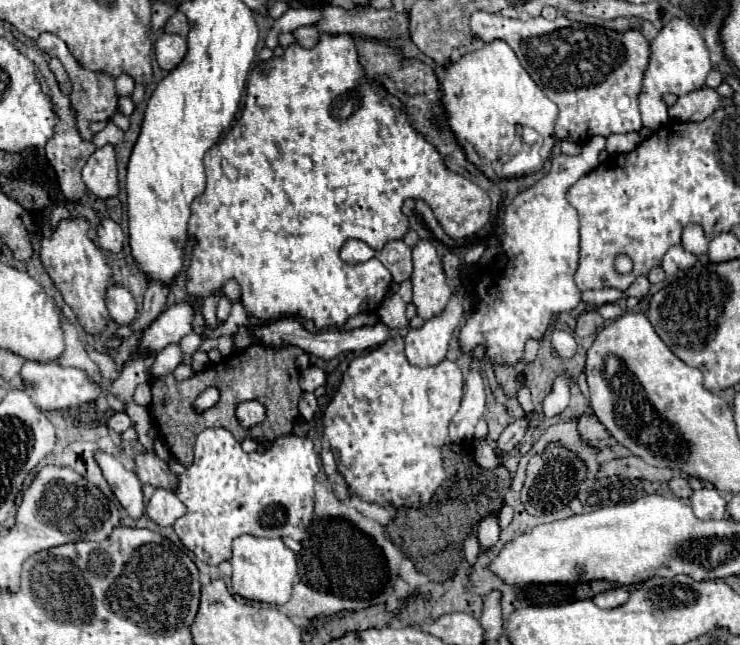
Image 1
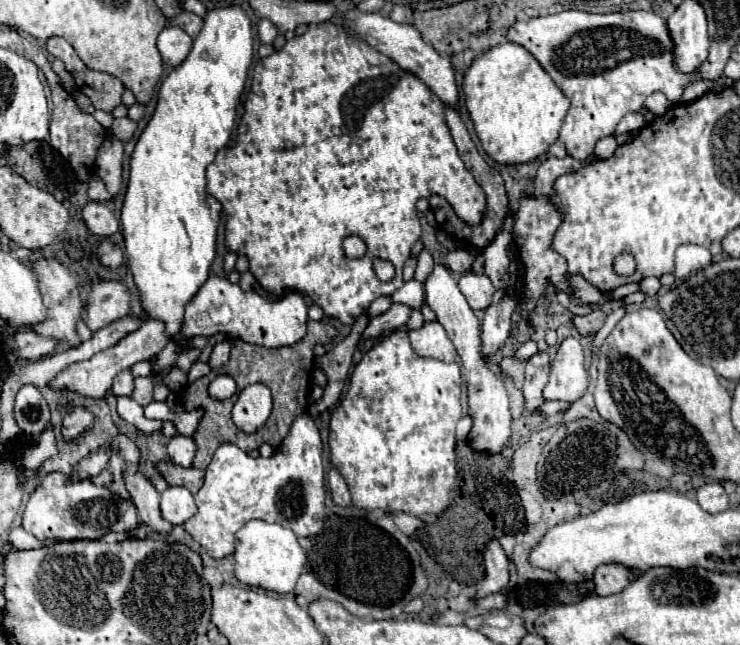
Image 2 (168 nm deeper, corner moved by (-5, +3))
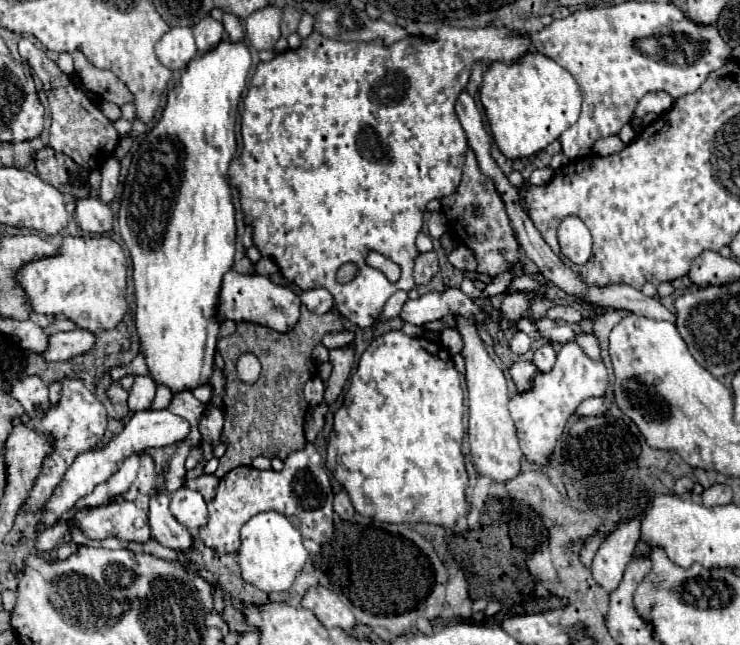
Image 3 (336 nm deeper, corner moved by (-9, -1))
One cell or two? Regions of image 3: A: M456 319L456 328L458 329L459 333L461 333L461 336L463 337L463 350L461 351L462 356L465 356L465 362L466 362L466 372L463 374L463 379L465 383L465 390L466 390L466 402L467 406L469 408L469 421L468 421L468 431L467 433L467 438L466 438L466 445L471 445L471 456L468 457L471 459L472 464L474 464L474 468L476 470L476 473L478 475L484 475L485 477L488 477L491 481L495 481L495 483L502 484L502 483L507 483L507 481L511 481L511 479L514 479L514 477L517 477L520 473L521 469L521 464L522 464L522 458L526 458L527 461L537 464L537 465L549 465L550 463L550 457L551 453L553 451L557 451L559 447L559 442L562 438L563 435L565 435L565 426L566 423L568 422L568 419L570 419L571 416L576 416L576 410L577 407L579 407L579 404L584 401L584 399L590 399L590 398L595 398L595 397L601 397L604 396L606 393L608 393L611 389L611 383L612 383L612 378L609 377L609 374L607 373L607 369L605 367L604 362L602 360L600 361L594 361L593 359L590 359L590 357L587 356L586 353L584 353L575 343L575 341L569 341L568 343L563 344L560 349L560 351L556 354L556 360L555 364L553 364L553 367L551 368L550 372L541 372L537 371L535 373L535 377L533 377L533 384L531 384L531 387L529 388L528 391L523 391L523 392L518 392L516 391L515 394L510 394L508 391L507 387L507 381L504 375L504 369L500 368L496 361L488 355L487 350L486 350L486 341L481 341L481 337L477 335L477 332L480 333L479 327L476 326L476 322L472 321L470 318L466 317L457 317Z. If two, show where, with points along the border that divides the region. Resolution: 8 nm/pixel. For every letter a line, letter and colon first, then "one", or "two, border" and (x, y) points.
A: two, border (511, 395), (507, 404), (508, 413), (513, 421), (517, 442), (524, 457)

